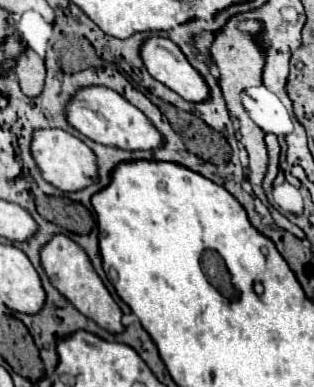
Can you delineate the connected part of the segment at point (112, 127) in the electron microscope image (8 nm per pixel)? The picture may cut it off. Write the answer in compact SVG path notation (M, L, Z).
M89 85L77 89L65 103L65 117L73 129L103 145L137 151L137 149L155 149L163 143L161 133L151 125L151 121L137 107L133 107L129 101L125 101L119 93L115 93L109 87Z

